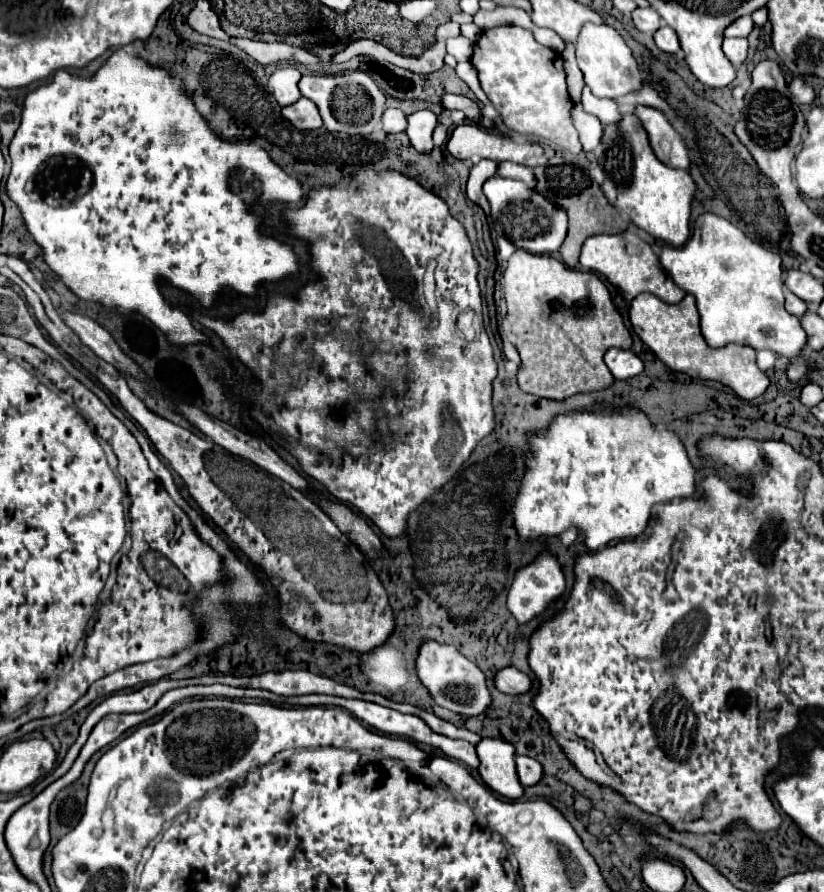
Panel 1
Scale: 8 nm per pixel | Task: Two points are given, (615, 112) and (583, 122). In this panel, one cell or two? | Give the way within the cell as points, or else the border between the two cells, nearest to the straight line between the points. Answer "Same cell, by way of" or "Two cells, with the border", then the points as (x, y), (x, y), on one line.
Two cells, with the border (580, 101), (582, 109), (590, 114), (594, 114), (603, 125)

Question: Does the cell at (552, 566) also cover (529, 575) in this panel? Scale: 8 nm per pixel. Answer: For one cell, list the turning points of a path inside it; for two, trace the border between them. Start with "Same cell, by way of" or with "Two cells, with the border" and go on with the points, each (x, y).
Same cell, by way of (531, 569)

